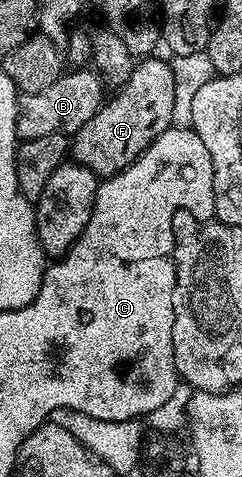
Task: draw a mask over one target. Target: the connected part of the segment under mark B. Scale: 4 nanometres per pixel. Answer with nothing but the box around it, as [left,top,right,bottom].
[17,67,105,140]

